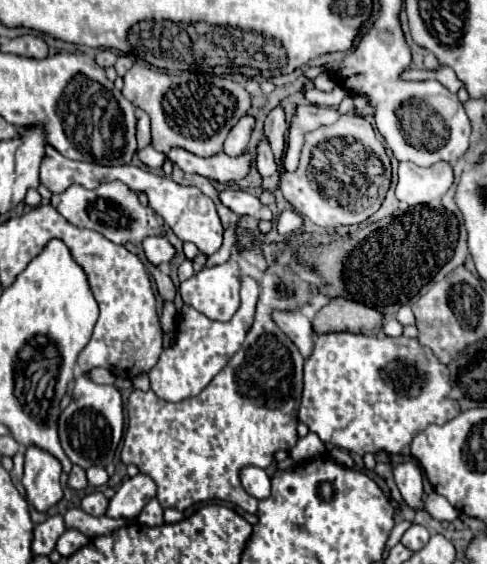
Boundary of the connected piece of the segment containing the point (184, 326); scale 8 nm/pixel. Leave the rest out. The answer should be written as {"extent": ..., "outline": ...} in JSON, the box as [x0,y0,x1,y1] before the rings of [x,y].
{"extent":[149,277,259,403],"outline":[[[243,277],[241,307],[229,321],[209,321],[203,313],[199,313],[191,305],[183,305],[183,309],[177,315],[177,331],[173,345],[169,345],[161,353],[159,363],[149,371],[151,389],[161,399],[171,403],[199,395],[211,383],[211,379],[227,365],[233,353],[237,353],[237,349],[241,347],[247,331],[253,325],[257,299],[259,299],[259,285],[251,277]]]}

